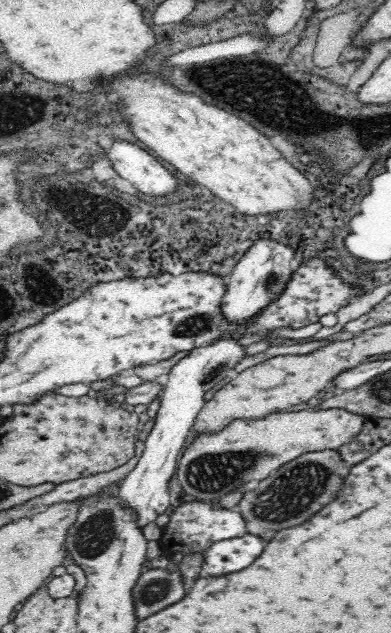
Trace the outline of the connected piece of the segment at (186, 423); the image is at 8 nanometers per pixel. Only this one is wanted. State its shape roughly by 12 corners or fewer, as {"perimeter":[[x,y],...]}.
{"perimeter":[[238,339],[192,349],[164,377],[142,455],[118,496],[146,527],[204,395],[238,375]]}

